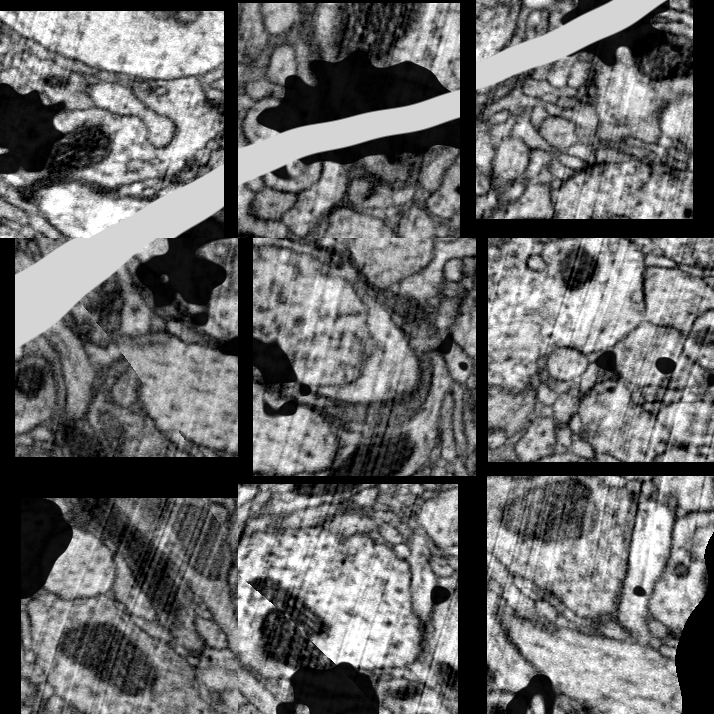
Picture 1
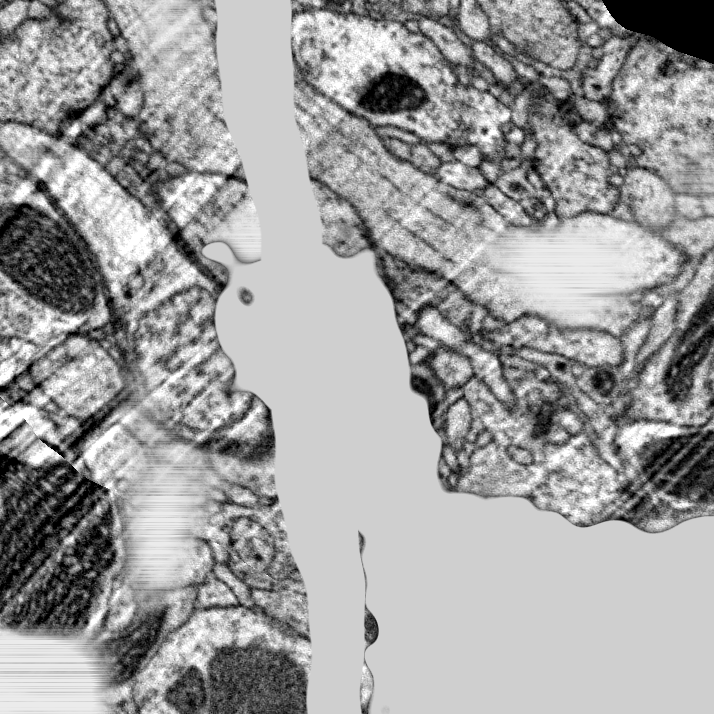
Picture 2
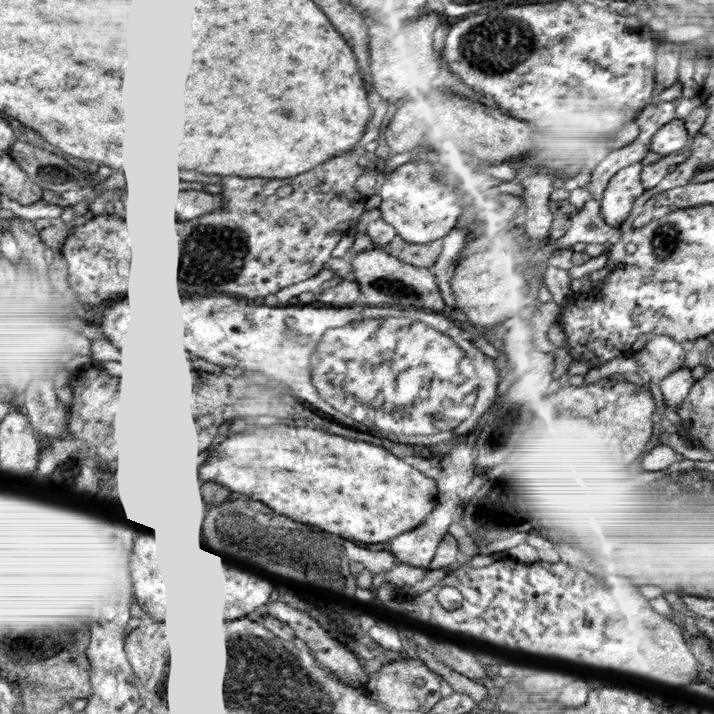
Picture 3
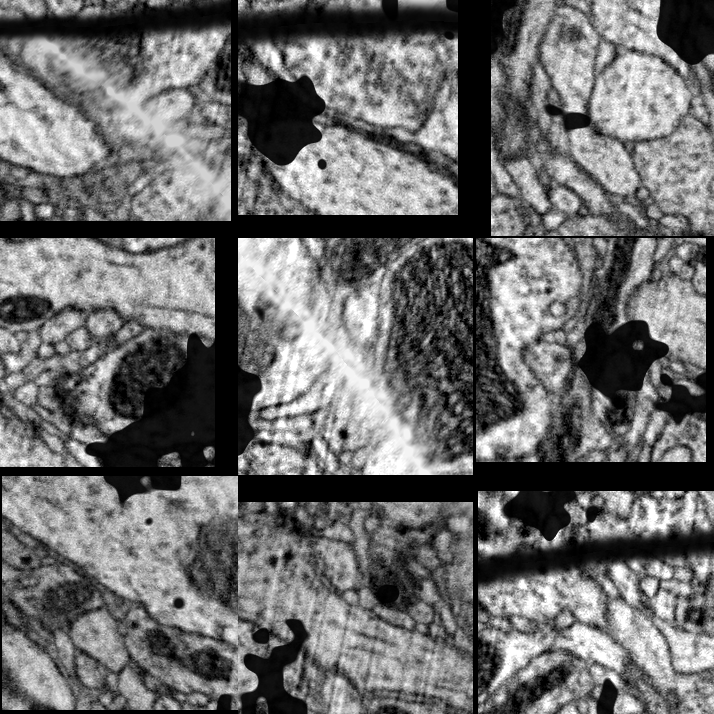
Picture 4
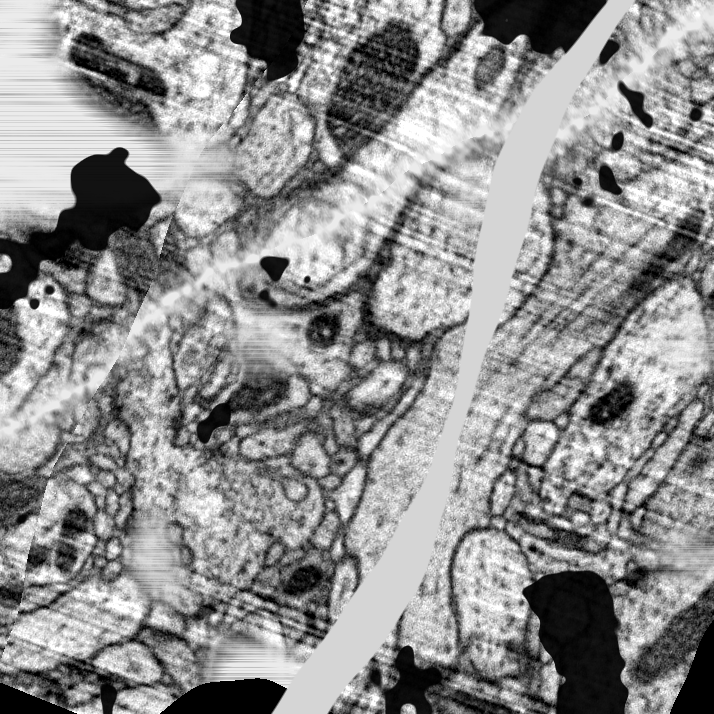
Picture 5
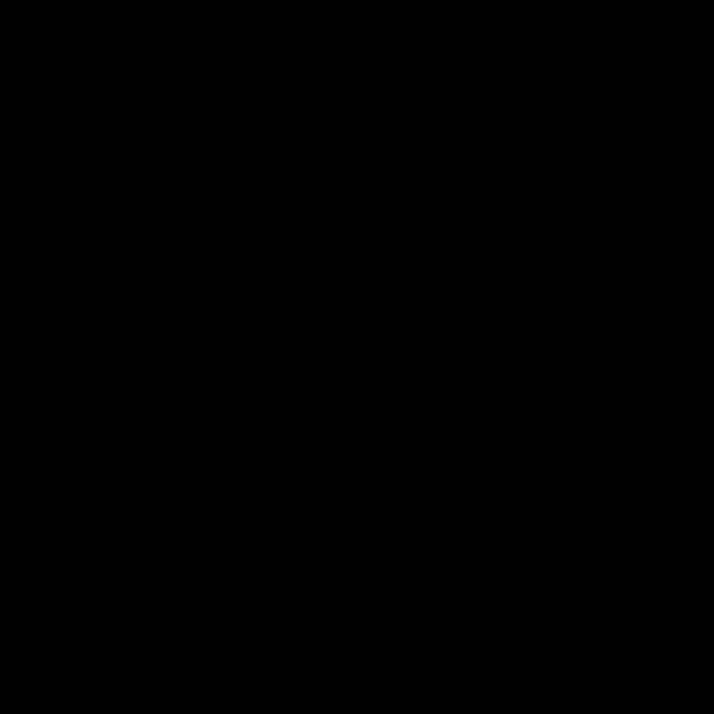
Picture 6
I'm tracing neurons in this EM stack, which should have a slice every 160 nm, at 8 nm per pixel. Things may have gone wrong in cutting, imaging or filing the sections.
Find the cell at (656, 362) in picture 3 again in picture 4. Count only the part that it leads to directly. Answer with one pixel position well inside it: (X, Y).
(170, 105)

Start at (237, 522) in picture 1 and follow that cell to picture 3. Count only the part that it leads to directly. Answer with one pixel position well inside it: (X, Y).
(458, 467)

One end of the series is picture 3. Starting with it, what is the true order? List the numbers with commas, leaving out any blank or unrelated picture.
3, 1, 4, 2, 5

